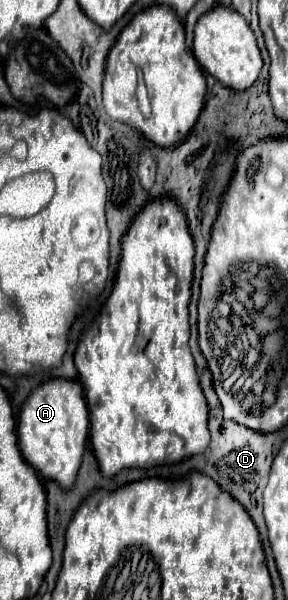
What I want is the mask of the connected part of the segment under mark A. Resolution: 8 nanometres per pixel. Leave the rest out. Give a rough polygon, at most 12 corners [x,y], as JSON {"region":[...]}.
{"region":[[52,379],[20,409],[18,445],[72,489],[88,441],[76,379]]}

